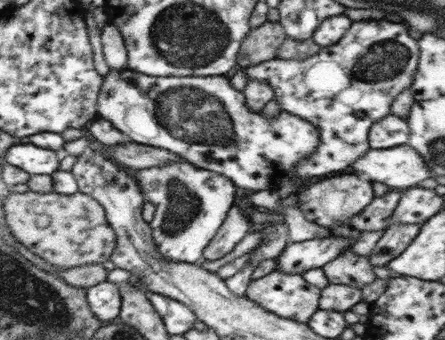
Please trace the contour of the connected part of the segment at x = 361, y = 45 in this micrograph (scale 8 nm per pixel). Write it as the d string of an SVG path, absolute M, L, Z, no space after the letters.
M365 19L354 22L342 39L329 47L323 47L316 55L306 59L275 58L259 65L239 68L249 81L269 81L275 101L282 111L309 121L319 133L319 144L309 156L297 164L297 177L317 177L329 173L343 173L352 169L353 162L363 156L370 145L368 142L371 127L390 115L393 100L403 91L410 89L417 66L420 63L418 41L409 35L408 27L403 23L385 19Z

